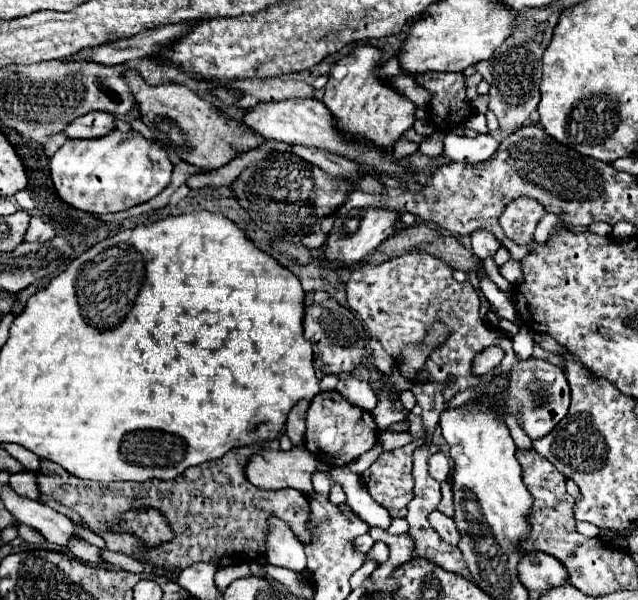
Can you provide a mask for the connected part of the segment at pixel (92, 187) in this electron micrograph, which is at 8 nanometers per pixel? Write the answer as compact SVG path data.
M118 128L94 140L68 138L50 158L50 176L58 196L90 214L122 212L154 198L170 184L172 168L166 150L158 142L134 130L120 132Z

